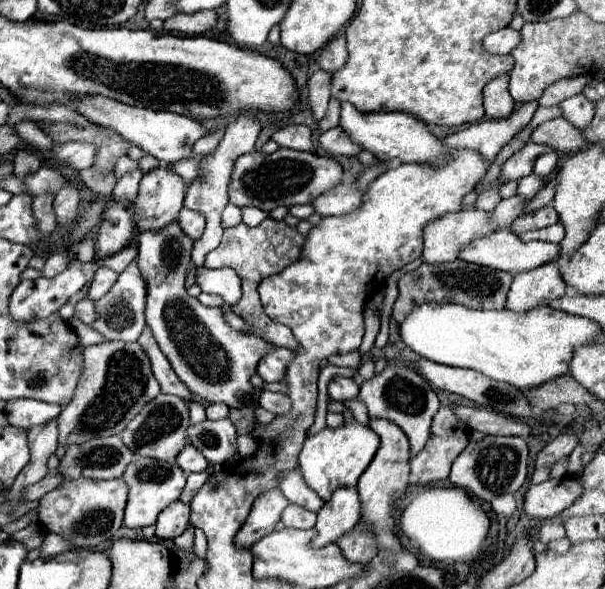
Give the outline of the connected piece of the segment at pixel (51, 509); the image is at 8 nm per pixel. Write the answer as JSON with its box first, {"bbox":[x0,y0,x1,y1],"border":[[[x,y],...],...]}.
{"bbox":[37,478,127,548],"border":[[[77,478],[67,480],[55,492],[47,492],[47,496],[41,498],[37,514],[41,524],[49,532],[63,534],[69,538],[77,548],[93,548],[99,546],[105,540],[111,540],[117,530],[123,524],[123,512],[127,504],[127,484],[117,480],[93,480],[93,478]]]}

